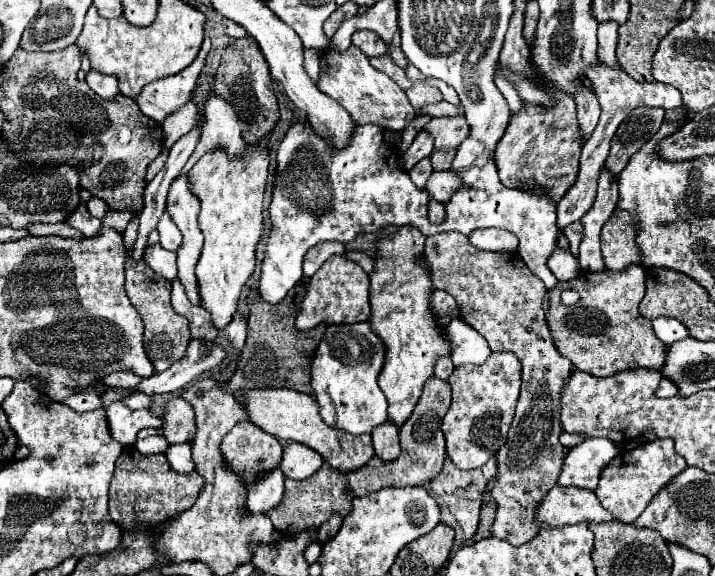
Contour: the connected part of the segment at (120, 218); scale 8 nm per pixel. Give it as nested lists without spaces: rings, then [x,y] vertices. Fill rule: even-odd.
[[[110,211],[109,214],[105,214],[101,220],[103,220],[103,226],[107,228],[113,228],[117,230],[119,234],[125,232],[125,226],[129,224],[133,218],[133,214],[130,211]]]

